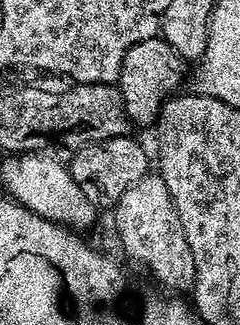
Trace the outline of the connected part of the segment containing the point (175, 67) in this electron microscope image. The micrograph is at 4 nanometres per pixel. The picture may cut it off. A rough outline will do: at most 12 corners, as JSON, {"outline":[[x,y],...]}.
{"outline":[[159,35],[126,51],[118,88],[133,126],[157,124],[185,62]]}

